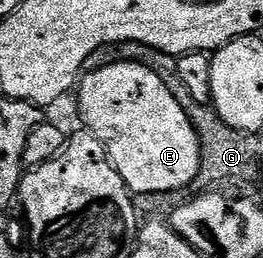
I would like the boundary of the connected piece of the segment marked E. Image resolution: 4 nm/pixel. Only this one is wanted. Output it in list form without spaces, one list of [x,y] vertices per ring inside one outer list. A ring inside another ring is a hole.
[[[135,62],[102,64],[99,70],[88,74],[81,79],[76,90],[83,124],[85,129],[96,136],[96,140],[100,140],[100,144],[104,144],[106,157],[130,189],[131,195],[170,194],[173,190],[184,189],[185,186],[193,187],[194,178],[202,163],[200,144],[184,108],[180,108],[176,96],[172,96],[172,92],[164,88],[164,80],[160,80],[156,72]]]

